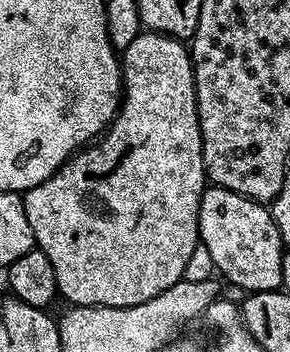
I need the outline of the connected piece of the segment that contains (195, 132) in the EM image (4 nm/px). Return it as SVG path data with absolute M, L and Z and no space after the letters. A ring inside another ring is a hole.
M144 30L134 39L132 46L128 46L120 56L122 65L122 99L118 115L114 117L114 121L110 123L109 128L102 133L97 142L91 143L89 146L77 151L53 176L49 176L44 182L40 182L40 186L28 189L22 196L24 202L24 210L28 214L28 226L32 226L32 234L34 235L35 245L44 254L48 254L48 262L52 262L52 270L56 270L56 282L58 283L58 295L64 301L71 300L69 303L74 306L84 308L127 308L128 306L140 306L144 302L148 302L152 298L156 298L156 294L164 294L164 290L168 290L168 286L172 286L178 280L183 279L187 275L186 267L190 264L190 259L194 256L194 251L199 251L200 241L198 239L198 215L200 214L200 202L202 194L208 187L206 178L206 167L202 161L202 131L198 125L198 103L196 102L196 94L194 93L194 63L190 61L189 47L183 41L176 40L172 36L166 35L165 32L151 32Z

